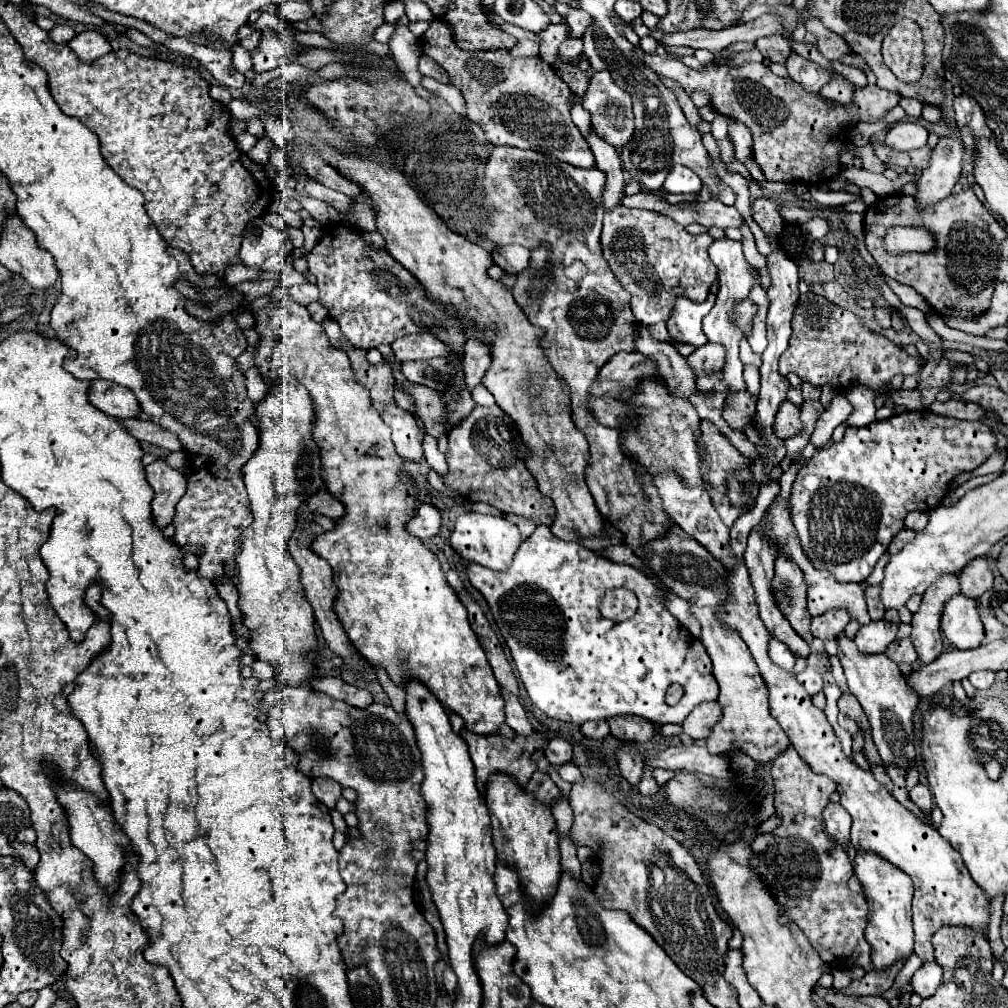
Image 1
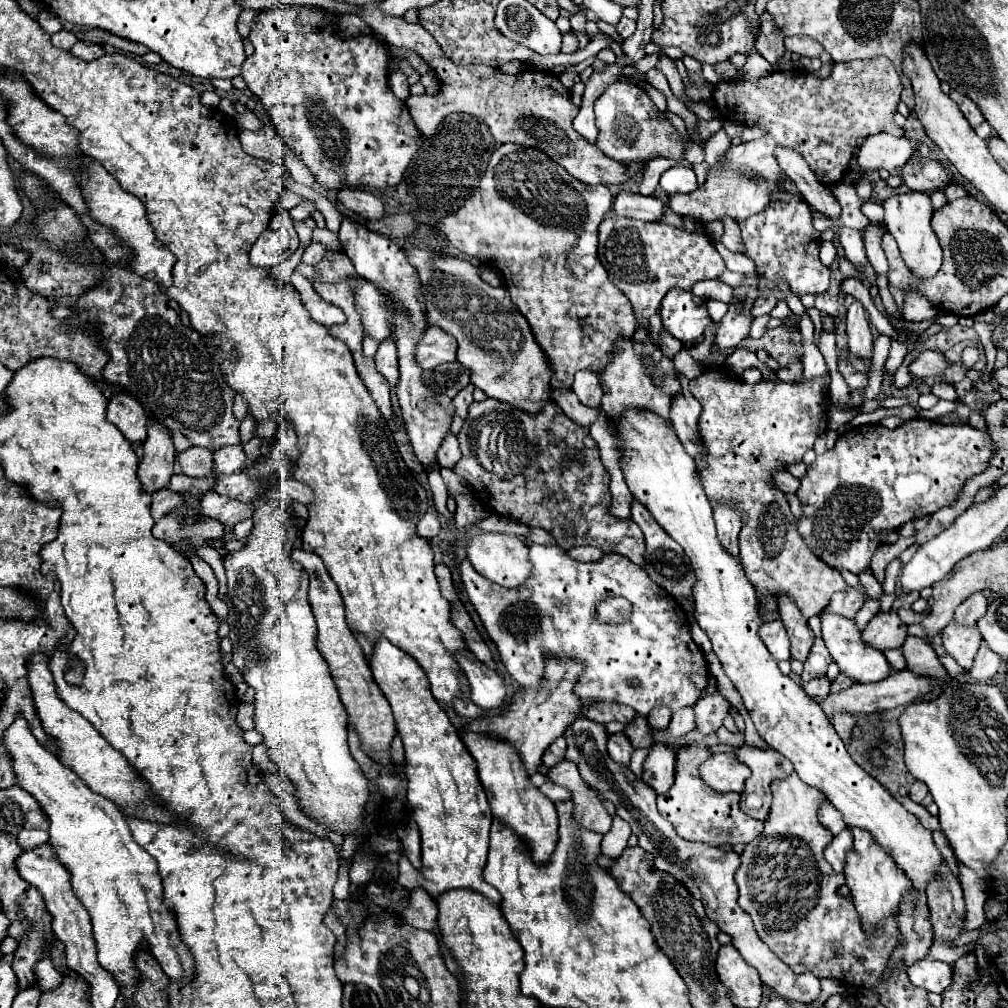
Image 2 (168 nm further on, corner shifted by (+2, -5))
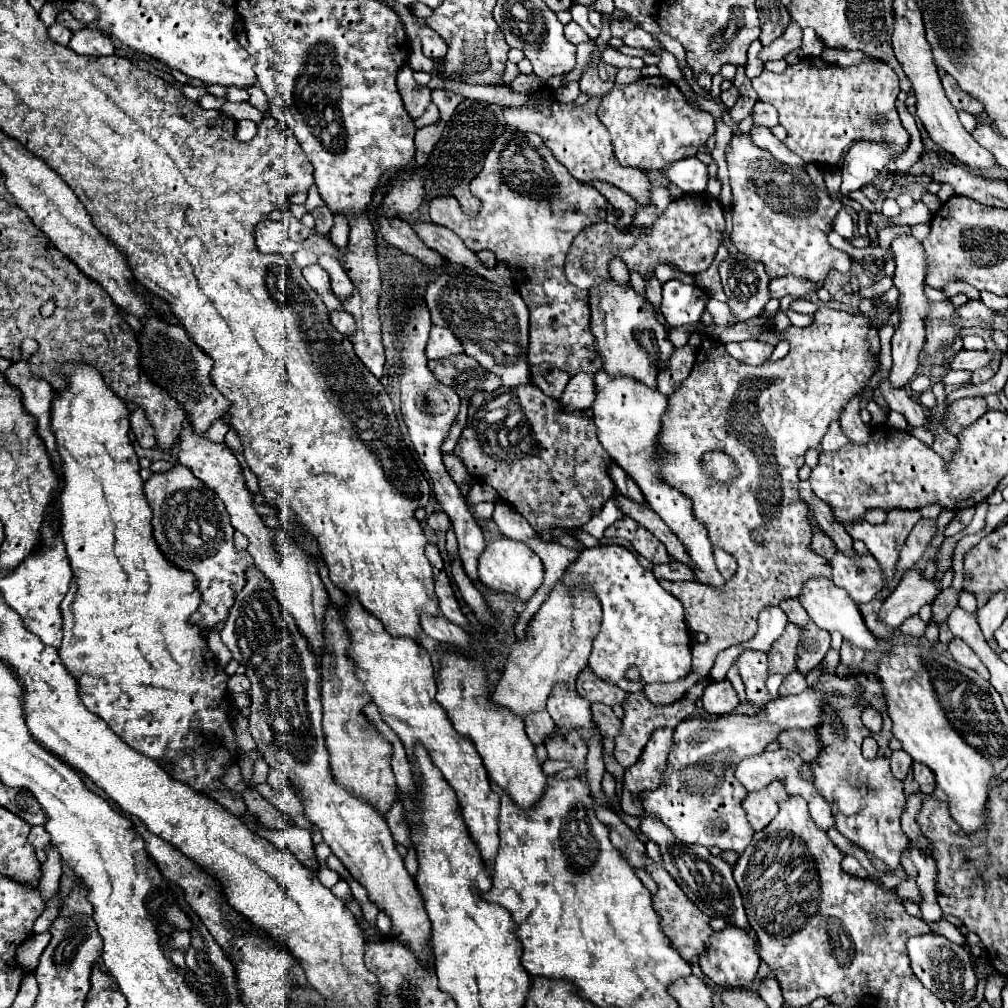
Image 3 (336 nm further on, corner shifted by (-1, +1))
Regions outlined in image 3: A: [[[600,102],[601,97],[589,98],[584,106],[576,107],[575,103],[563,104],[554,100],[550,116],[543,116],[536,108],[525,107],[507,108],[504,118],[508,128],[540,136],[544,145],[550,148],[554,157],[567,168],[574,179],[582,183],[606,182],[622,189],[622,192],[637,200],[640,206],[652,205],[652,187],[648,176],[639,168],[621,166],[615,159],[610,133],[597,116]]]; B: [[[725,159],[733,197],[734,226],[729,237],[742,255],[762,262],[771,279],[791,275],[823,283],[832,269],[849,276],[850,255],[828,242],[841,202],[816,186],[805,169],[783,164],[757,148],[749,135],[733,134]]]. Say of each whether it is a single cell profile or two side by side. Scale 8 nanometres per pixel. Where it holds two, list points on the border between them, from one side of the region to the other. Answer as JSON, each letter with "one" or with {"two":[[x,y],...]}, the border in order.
{"A":"one","B":"one"}

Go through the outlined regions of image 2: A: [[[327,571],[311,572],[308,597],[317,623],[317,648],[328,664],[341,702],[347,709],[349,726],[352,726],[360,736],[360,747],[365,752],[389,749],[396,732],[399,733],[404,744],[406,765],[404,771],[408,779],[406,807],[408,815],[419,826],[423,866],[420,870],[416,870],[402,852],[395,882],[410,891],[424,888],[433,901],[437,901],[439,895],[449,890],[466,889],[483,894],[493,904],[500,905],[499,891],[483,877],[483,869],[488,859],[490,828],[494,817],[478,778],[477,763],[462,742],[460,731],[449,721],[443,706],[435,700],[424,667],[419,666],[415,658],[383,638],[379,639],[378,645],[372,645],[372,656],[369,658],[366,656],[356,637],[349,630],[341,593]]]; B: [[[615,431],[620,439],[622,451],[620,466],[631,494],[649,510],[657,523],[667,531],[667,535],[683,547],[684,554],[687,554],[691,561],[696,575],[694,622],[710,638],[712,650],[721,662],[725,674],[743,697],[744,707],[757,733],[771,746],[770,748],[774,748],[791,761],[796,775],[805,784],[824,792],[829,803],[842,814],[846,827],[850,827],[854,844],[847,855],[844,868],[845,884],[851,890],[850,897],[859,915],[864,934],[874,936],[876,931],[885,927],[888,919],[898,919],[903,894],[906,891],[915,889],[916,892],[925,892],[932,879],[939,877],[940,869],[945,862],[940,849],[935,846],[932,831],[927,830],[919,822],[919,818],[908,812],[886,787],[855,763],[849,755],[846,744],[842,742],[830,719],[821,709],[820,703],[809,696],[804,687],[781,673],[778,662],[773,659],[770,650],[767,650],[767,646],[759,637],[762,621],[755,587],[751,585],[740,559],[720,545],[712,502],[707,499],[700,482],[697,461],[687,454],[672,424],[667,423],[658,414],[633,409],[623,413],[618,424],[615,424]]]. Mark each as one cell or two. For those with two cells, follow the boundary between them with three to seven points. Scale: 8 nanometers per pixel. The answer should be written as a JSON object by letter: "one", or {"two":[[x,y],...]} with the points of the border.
{"A":{"two":[[369,658],[367,662],[370,672],[390,706],[396,731]]},"B":{"two":[[850,828],[859,827],[864,829],[904,872],[911,882],[912,888]]}}

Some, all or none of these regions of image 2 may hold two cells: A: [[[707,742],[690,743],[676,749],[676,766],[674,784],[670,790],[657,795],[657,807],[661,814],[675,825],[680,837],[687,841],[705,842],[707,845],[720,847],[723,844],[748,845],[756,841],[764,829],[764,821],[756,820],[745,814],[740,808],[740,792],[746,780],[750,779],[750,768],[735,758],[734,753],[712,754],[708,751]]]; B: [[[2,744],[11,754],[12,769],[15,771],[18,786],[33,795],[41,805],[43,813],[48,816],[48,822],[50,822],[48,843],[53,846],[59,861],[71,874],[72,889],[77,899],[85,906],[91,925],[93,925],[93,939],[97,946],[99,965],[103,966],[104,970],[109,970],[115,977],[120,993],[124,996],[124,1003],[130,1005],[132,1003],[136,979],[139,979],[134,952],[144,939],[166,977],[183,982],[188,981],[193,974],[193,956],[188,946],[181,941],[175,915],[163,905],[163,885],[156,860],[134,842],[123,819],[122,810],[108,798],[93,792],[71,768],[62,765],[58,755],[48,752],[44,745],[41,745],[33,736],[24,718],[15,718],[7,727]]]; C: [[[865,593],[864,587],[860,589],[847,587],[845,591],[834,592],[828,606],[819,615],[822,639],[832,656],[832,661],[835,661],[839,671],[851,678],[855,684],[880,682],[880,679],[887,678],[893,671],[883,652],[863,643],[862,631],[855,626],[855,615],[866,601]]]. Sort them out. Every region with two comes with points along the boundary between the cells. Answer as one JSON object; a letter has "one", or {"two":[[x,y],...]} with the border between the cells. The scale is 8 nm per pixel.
{"A":{"two":[[710,753],[698,766],[699,776],[712,789],[717,791],[737,791],[739,793]]},"B":"one","C":{"two":[[825,610],[839,615],[853,619]]}}

